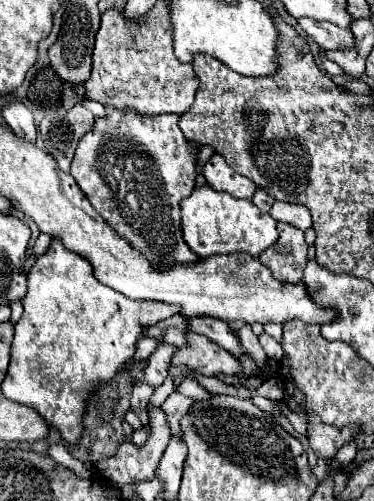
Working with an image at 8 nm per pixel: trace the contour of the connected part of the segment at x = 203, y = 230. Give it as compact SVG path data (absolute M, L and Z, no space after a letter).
M209 186L195 188L191 196L181 202L181 228L187 246L199 256L207 258L213 254L247 252L249 256L259 256L277 240L275 220L263 214L251 200L239 200L231 194L217 192Z

